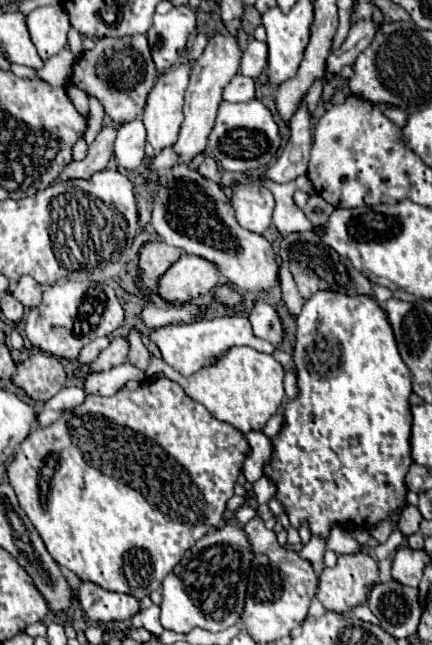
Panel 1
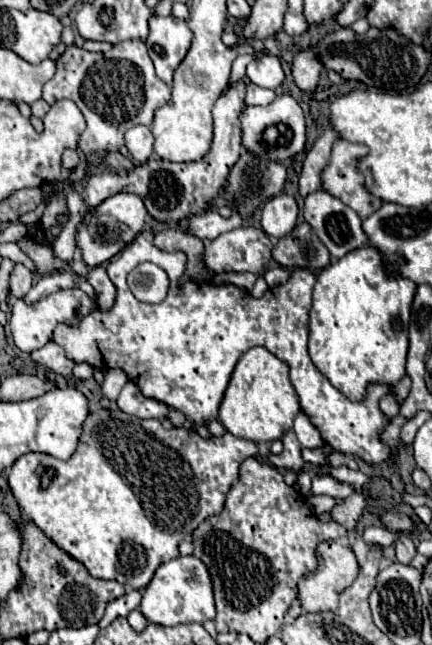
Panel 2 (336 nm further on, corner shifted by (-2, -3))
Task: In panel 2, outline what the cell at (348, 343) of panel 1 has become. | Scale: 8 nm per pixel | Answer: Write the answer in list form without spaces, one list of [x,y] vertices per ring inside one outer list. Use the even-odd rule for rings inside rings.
[[[364,245],[328,265],[318,275],[314,285],[308,343],[310,359],[348,399],[364,399],[364,389],[370,383],[396,385],[406,373],[404,365],[408,351],[410,307],[416,293],[416,283],[402,277],[400,273],[386,273],[386,269],[388,265],[384,261],[384,255],[374,245]]]

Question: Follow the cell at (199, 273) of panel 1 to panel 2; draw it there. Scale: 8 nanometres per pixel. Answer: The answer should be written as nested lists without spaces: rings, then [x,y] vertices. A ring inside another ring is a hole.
[[[238,227],[206,243],[206,265],[216,273],[250,271],[260,275],[270,261],[272,241],[258,227]]]

